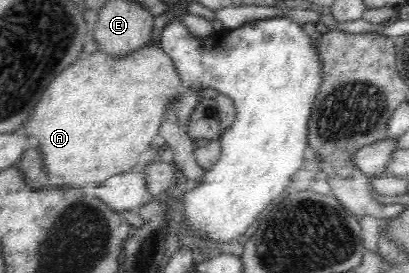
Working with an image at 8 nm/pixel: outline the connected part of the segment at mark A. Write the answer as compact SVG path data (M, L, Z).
M151 42L148 46L130 55L124 55L124 57L110 57L101 51L96 51L85 58L82 57L72 62L68 67L64 68L62 73L52 79L46 91L40 96L39 102L34 106L35 110L24 120L18 132L28 137L28 141L34 143L34 146L39 147L40 154L42 154L43 169L52 177L60 177L62 186L78 190L84 189L86 185L94 185L96 187L100 181L104 181L113 175L128 172L136 167L140 154L158 140L158 128L168 102L181 92L180 80L172 60L160 49L159 42Z

